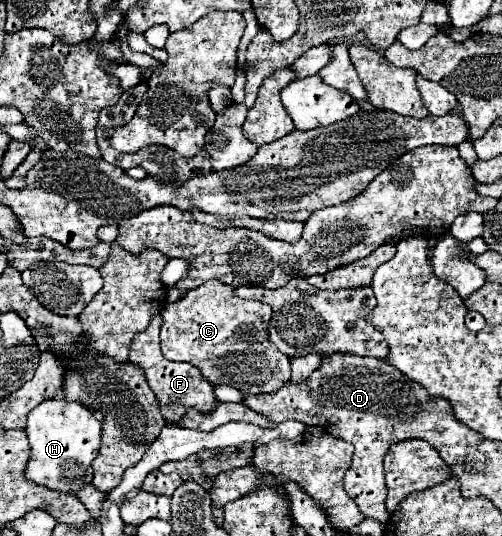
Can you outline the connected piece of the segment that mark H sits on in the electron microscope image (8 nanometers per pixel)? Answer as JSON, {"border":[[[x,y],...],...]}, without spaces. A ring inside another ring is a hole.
{"border":[[[63,398],[45,400],[29,412],[25,430],[31,444],[31,460],[27,464],[25,476],[31,482],[69,494],[75,494],[79,488],[91,484],[91,462],[99,454],[101,422],[85,406],[77,402],[67,402]]]}

